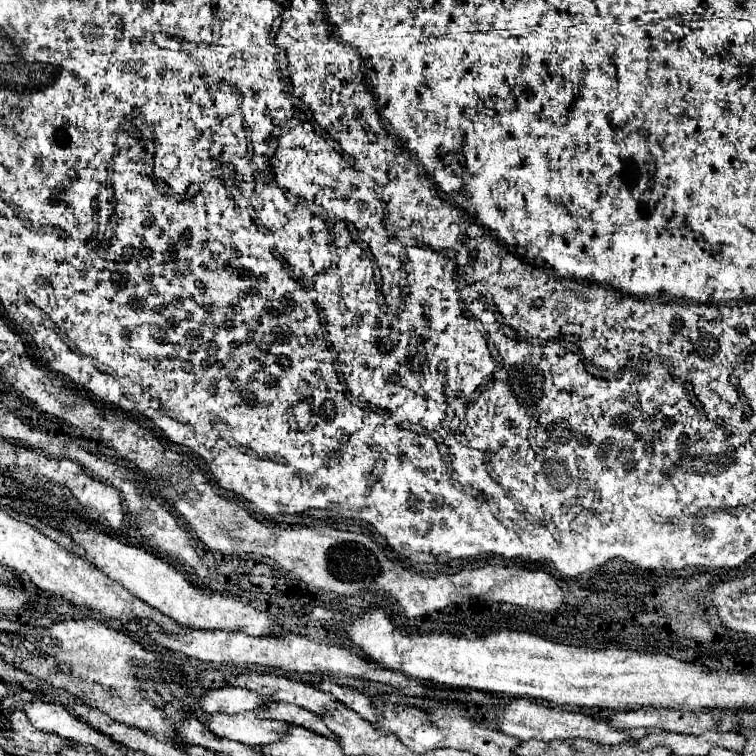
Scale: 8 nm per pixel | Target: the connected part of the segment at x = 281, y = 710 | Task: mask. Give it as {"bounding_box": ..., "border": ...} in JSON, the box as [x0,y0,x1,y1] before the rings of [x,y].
{"bounding_box":[260,703,334,737],"border":[[[270,703],[264,711],[260,711],[260,717],[288,721],[292,725],[302,725],[314,733],[324,735],[324,737],[334,737],[334,733],[324,725],[324,721],[318,715],[314,715],[302,707],[290,705],[290,703]]]}

